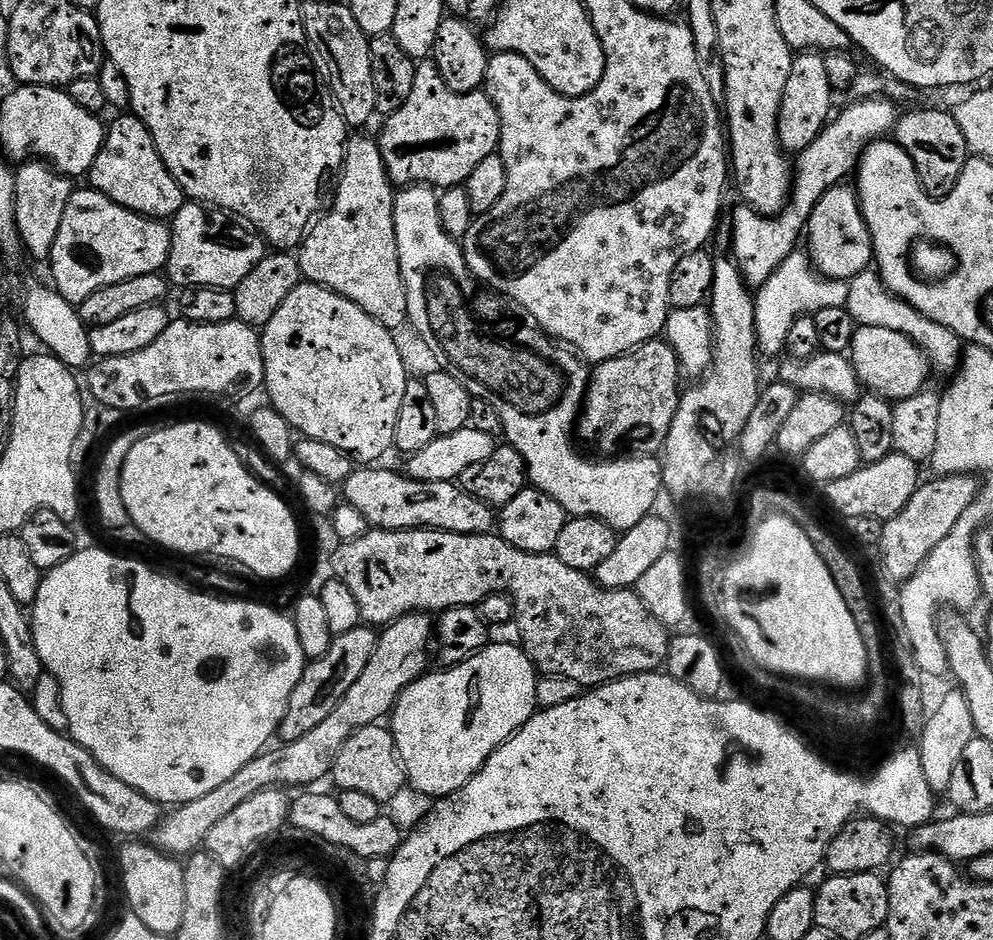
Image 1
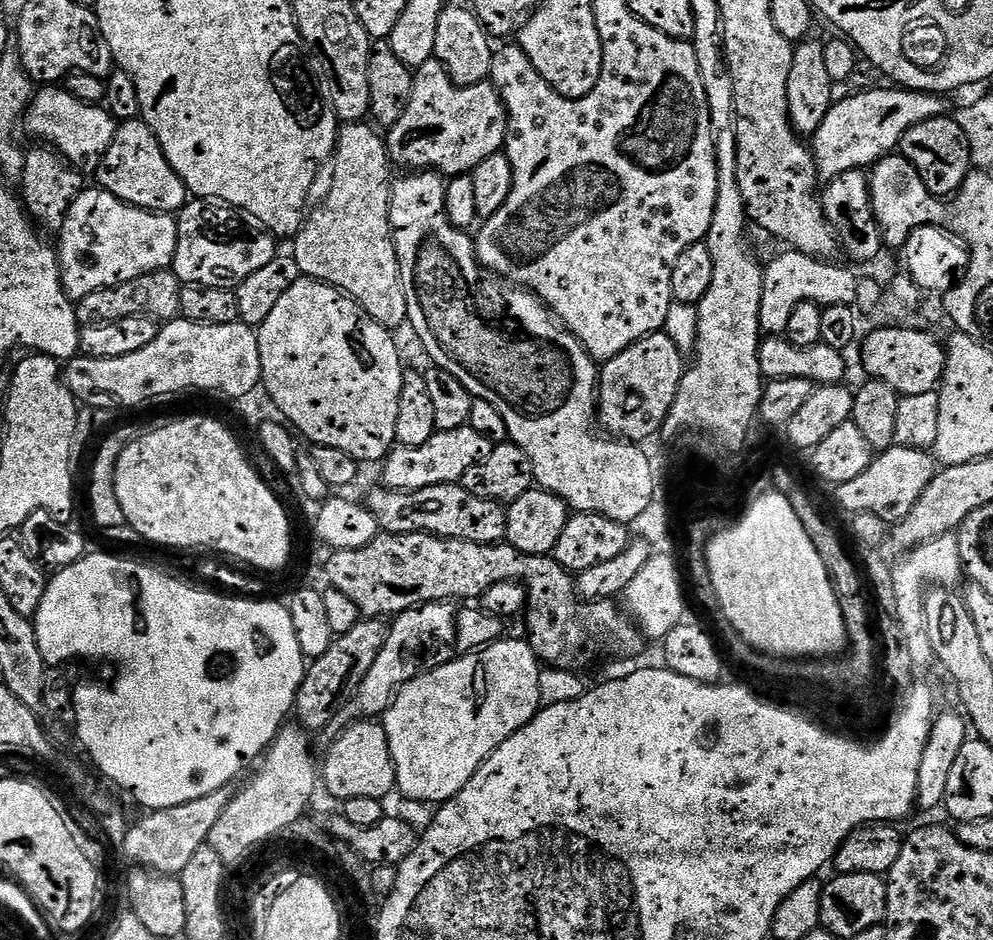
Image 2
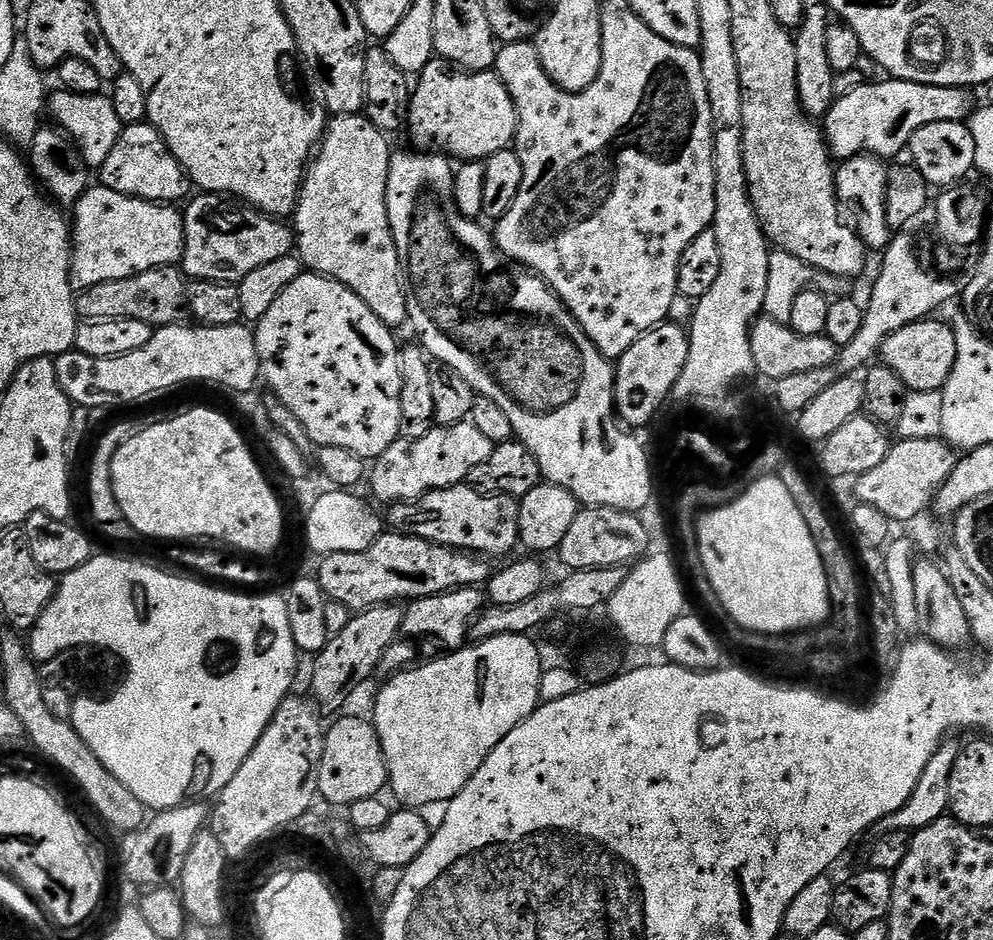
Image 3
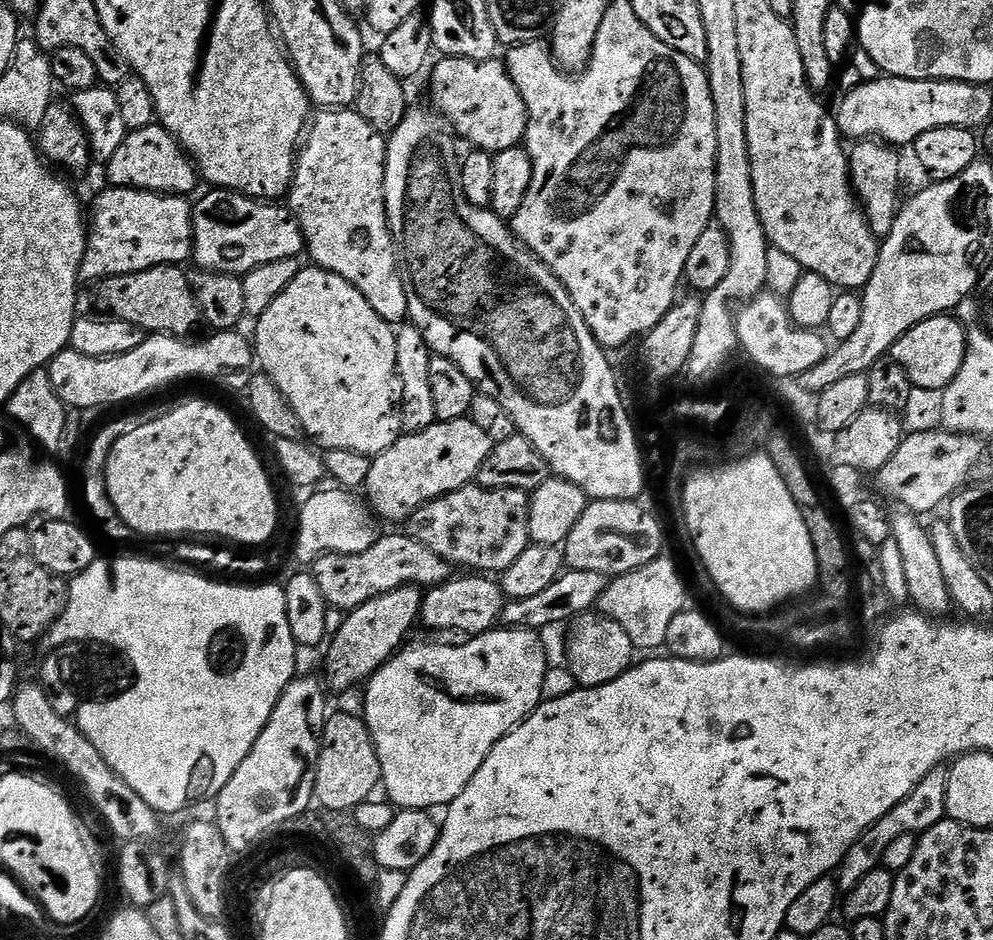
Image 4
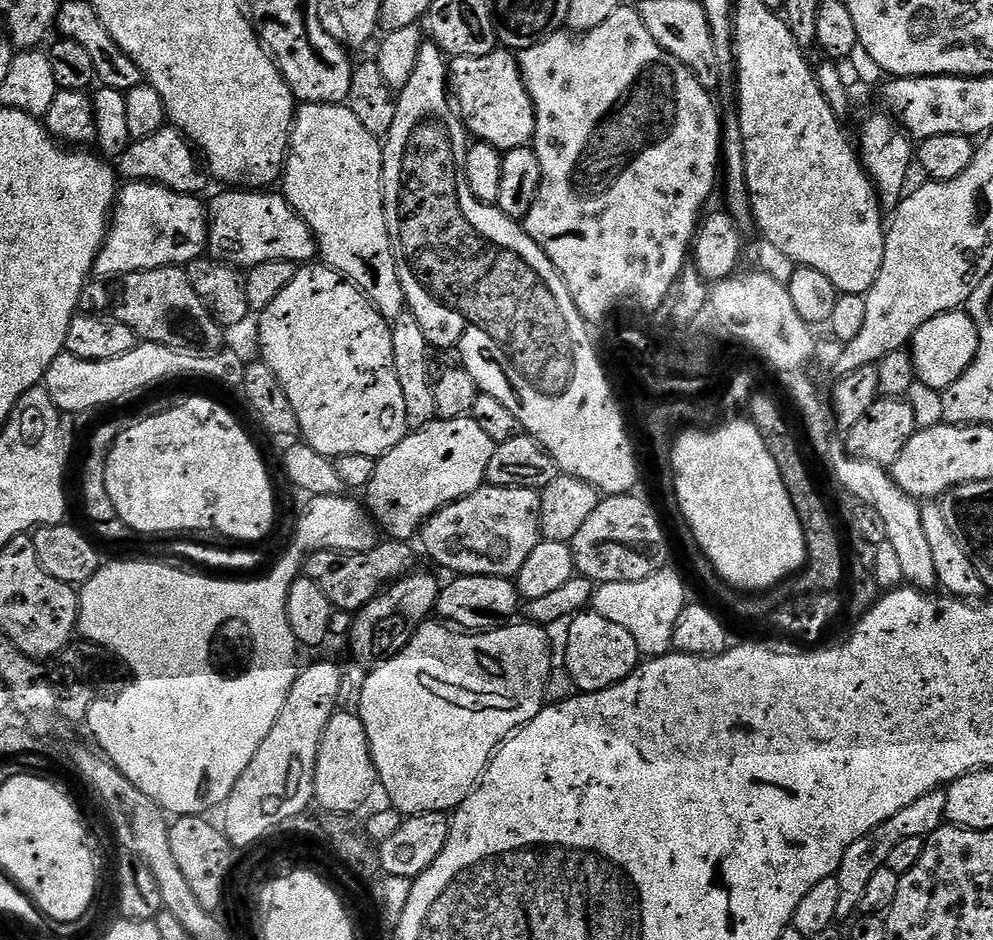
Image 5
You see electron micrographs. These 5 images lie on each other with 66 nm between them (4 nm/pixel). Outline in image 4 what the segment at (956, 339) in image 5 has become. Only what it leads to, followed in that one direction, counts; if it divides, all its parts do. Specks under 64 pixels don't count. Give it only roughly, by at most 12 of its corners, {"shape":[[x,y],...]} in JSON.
{"shape":[[932,316],[894,342],[913,388],[943,392],[962,370],[965,325]]}

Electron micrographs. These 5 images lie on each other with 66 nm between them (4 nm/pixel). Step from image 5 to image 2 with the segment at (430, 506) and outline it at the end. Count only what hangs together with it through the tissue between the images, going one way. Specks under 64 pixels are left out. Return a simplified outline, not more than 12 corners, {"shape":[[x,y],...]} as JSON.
{"shape":[[470,427],[393,447],[383,483],[399,492],[455,484],[492,444]]}

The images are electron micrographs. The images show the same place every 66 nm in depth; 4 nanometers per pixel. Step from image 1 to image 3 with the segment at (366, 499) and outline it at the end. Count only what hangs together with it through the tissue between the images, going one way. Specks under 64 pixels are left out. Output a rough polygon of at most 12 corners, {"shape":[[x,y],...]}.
{"shape":[[467,482],[387,509],[406,536],[511,557],[520,544],[514,496]]}

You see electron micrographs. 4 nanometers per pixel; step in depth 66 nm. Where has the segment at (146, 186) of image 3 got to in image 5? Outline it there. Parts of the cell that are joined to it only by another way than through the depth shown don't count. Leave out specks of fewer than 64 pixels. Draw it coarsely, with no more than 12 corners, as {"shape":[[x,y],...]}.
{"shape":[[166,126],[118,157],[128,182],[195,196],[209,180],[188,137]]}

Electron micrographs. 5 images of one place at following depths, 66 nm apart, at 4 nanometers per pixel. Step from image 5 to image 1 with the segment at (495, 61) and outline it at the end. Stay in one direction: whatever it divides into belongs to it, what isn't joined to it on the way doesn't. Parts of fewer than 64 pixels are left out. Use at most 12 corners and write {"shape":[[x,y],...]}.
{"shape":[[431,59],[378,135],[396,186],[459,188],[500,147],[487,92]]}

